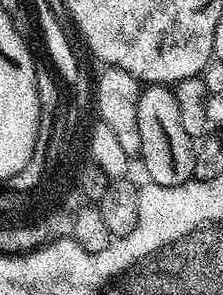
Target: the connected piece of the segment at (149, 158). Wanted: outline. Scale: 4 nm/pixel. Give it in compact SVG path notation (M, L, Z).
M146 85L141 88L137 109L140 125L140 160L146 166L149 182L156 185L180 185L194 178L195 140L184 133L180 108L173 90L166 85Z

